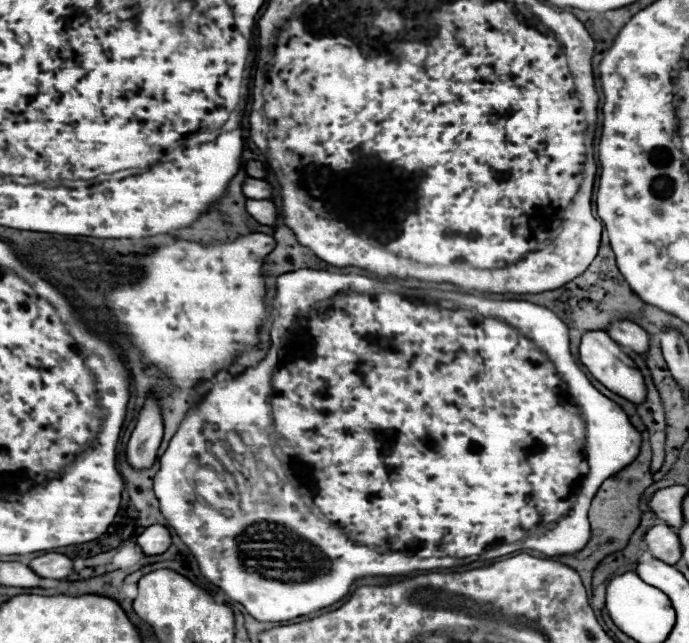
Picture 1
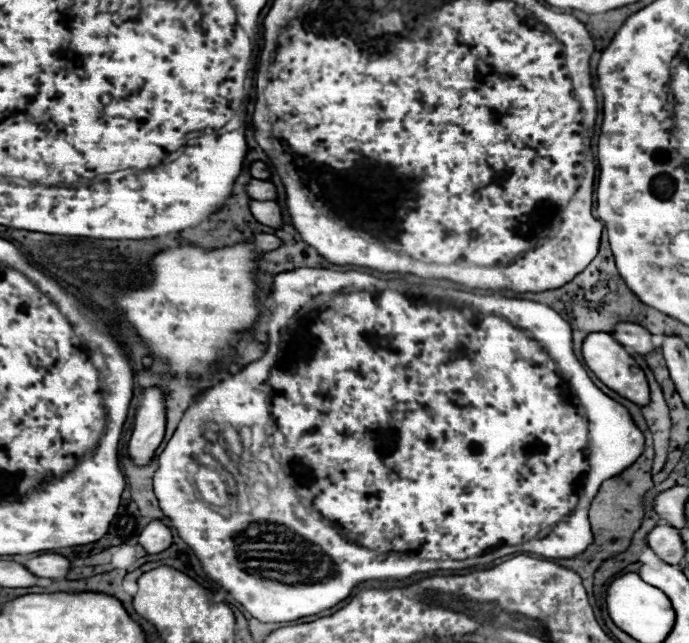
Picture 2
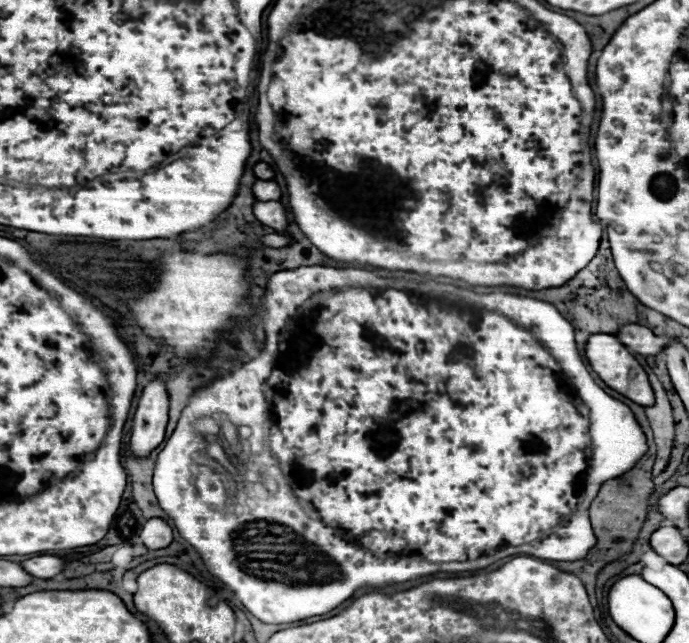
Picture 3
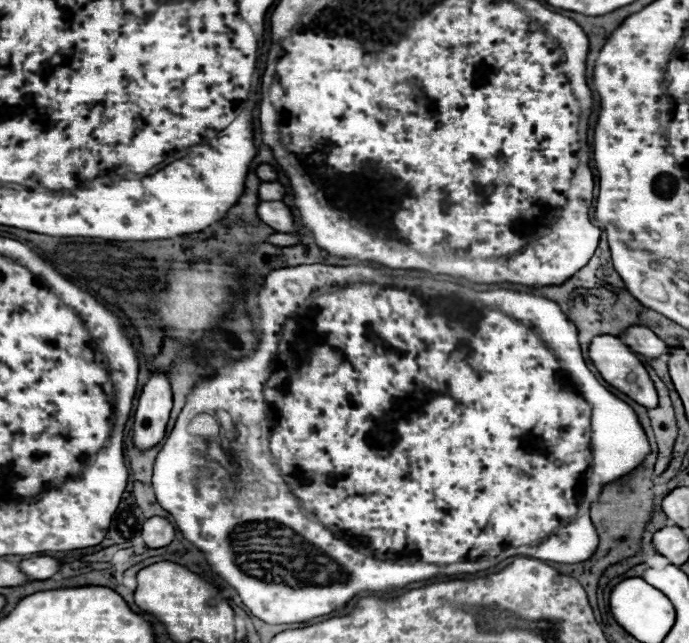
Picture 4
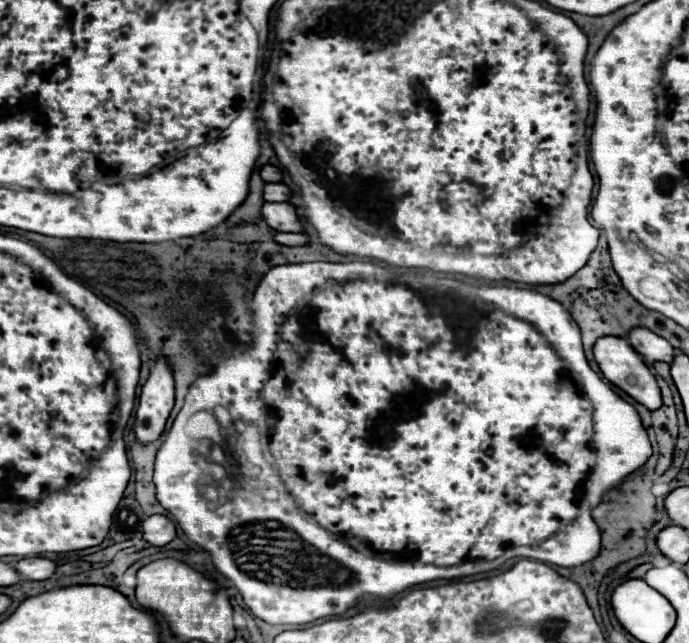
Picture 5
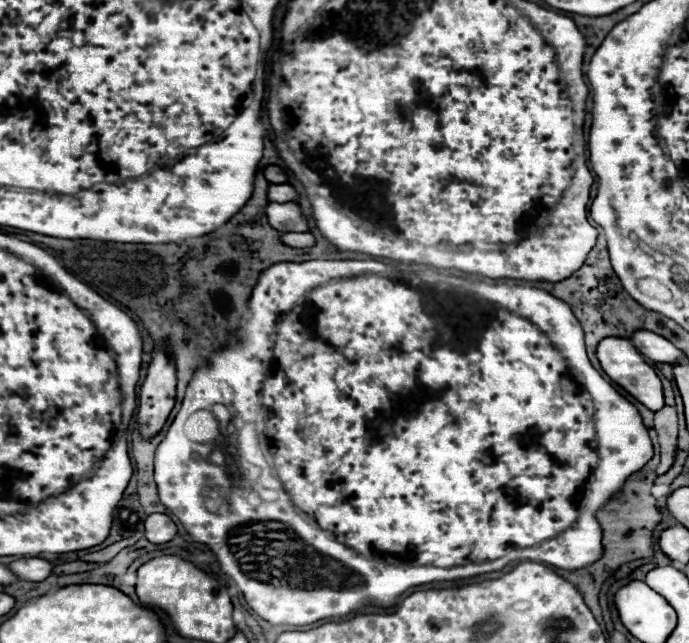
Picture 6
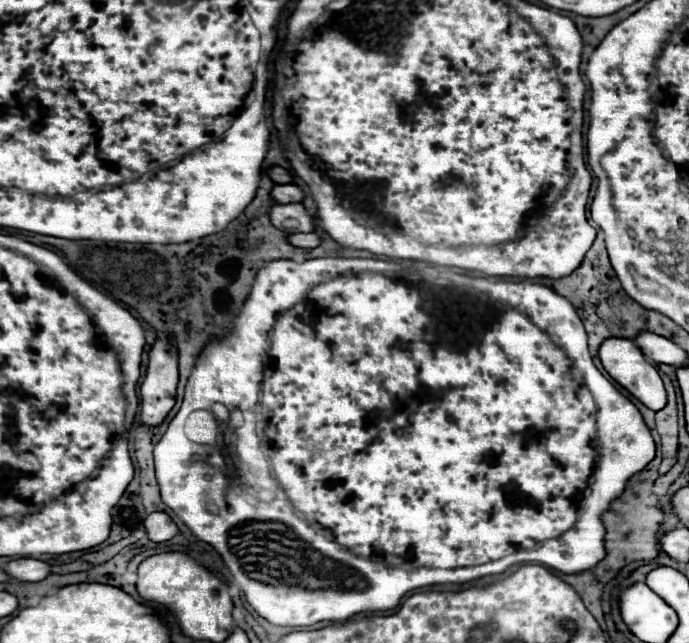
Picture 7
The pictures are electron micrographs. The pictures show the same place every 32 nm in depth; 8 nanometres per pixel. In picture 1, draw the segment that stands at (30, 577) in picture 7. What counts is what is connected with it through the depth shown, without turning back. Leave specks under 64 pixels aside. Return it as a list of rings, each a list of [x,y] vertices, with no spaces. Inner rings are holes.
[[[44,554],[34,558],[28,566],[40,578],[54,578],[54,580],[66,578],[72,572],[72,560],[66,558],[64,554]]]

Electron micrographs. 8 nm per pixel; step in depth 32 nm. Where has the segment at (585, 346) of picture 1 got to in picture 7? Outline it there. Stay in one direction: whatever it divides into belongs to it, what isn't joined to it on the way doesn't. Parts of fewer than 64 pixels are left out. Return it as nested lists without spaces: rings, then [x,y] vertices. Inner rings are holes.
[[[604,340],[600,346],[600,360],[606,368],[606,372],[624,386],[632,396],[636,396],[646,408],[658,412],[658,408],[666,406],[666,388],[662,378],[658,376],[658,370],[646,360],[642,350],[634,344],[634,340]]]

